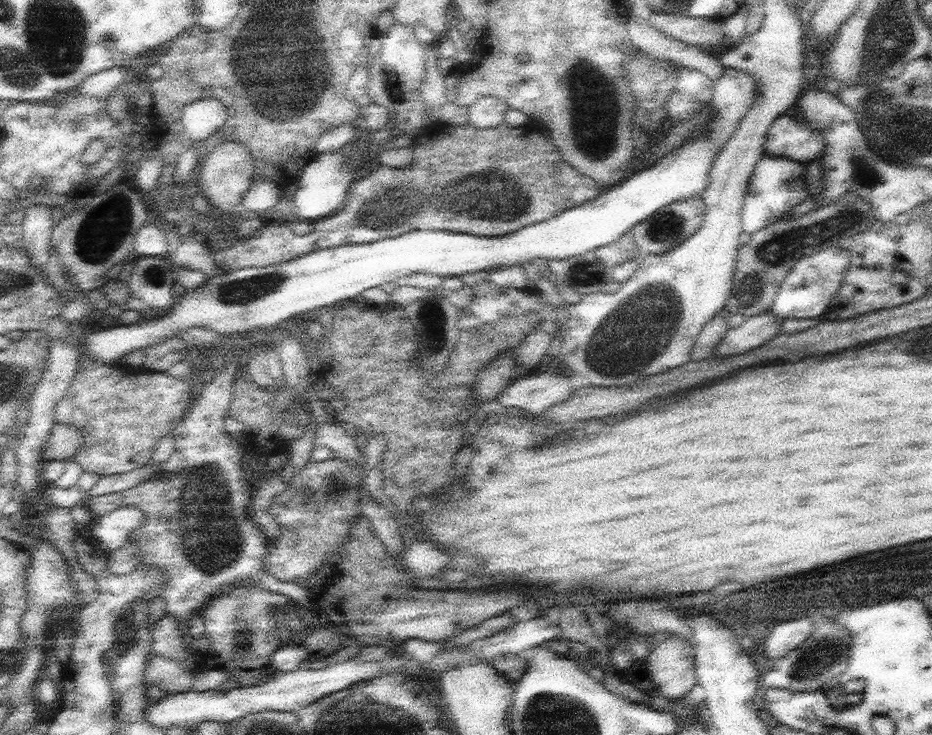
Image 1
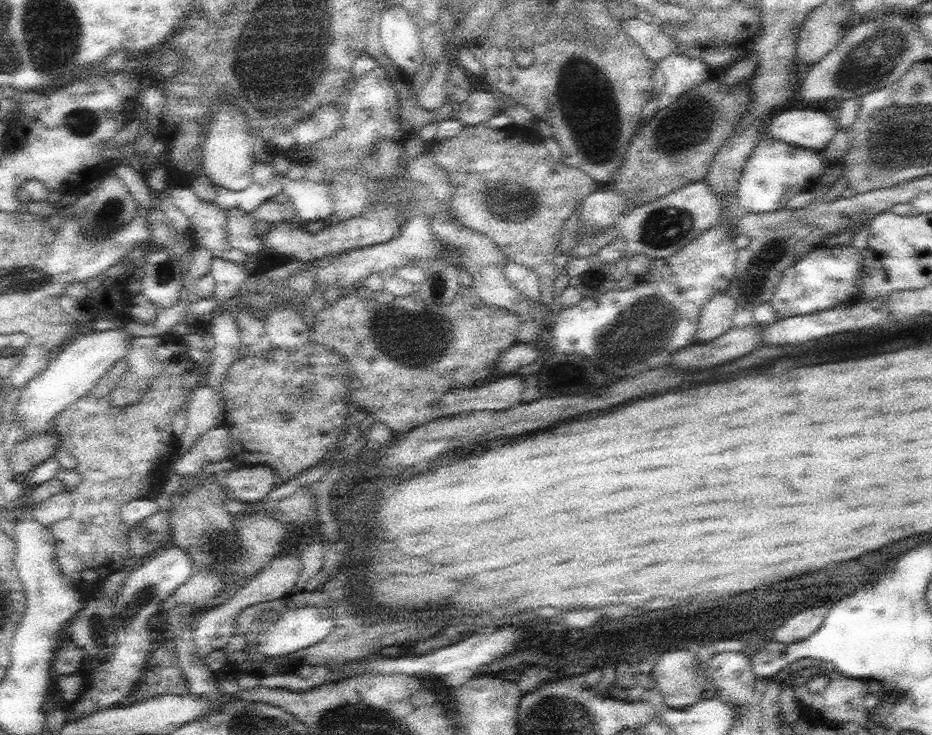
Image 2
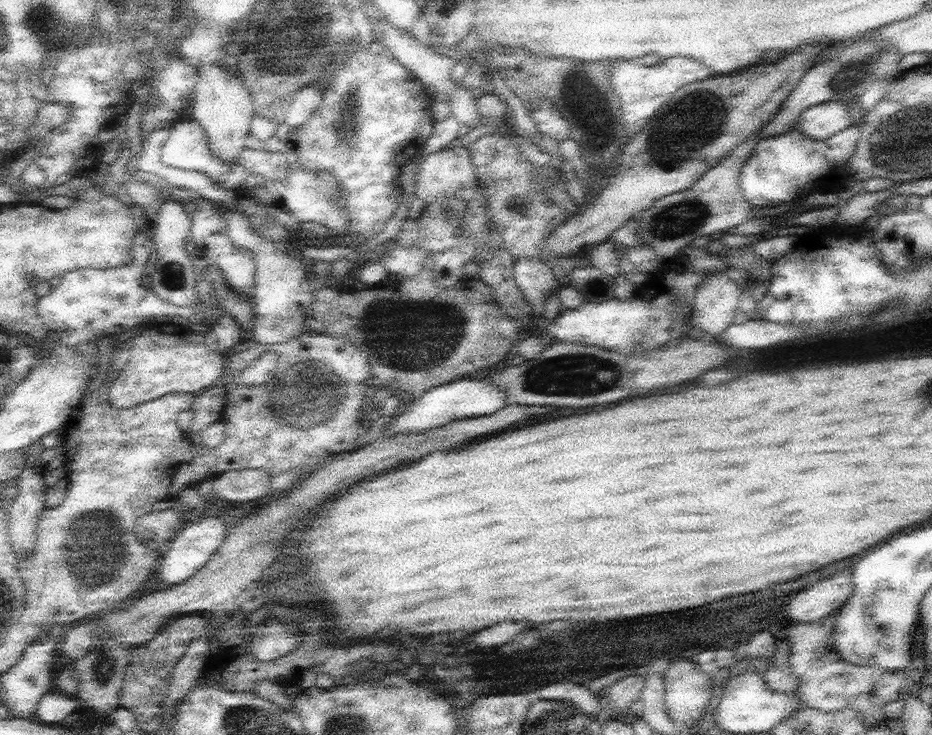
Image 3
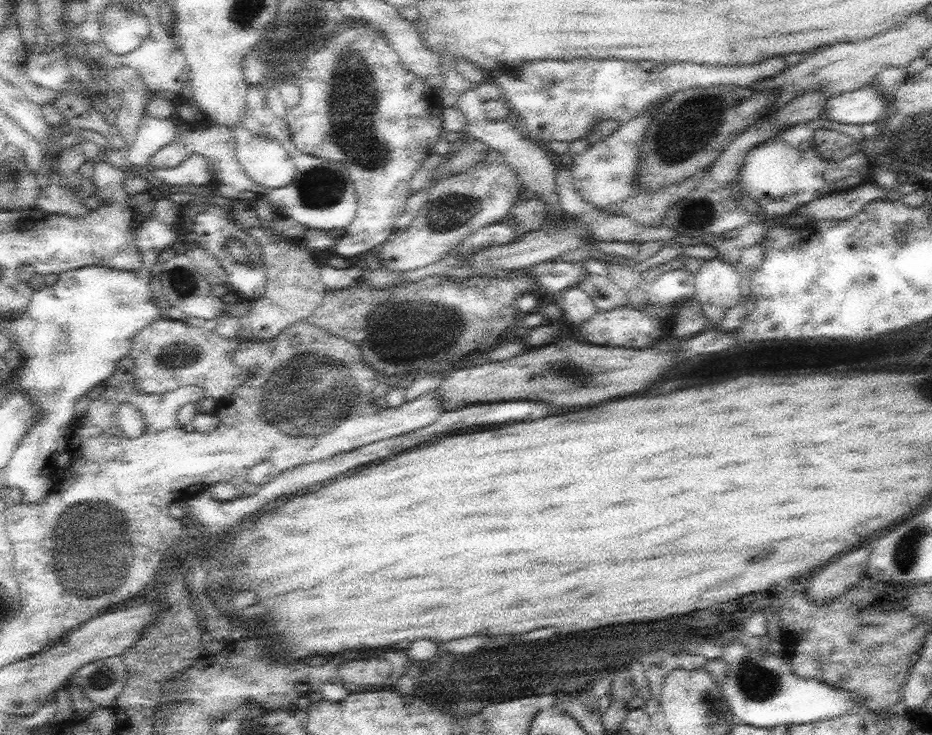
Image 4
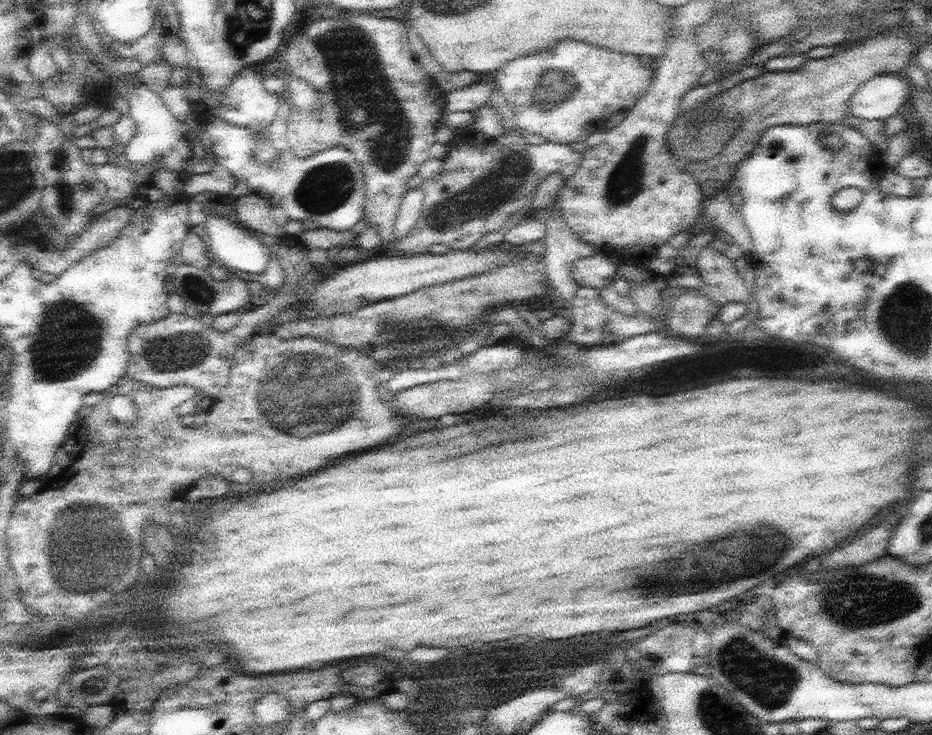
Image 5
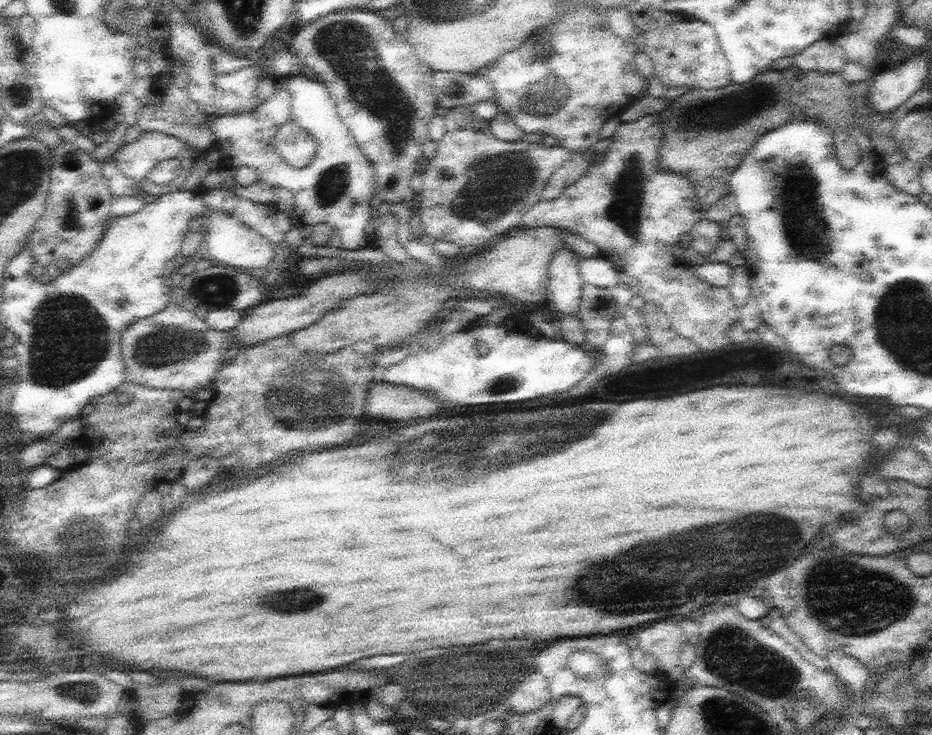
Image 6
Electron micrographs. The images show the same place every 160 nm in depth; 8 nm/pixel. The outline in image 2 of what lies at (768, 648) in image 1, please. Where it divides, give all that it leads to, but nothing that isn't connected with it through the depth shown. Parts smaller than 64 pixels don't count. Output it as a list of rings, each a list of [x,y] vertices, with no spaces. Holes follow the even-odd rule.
[[[824,602],[822,606],[805,608],[799,614],[794,614],[792,618],[786,620],[782,626],[779,626],[775,630],[773,638],[781,642],[784,647],[806,640],[822,626],[832,606],[833,604],[830,602]]]

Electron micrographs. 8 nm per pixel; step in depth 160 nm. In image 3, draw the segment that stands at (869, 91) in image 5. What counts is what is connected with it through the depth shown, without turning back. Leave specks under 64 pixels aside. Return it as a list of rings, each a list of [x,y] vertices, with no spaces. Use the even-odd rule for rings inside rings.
[[[836,100],[810,107],[800,113],[793,128],[812,140],[828,140],[853,123],[849,103]]]

